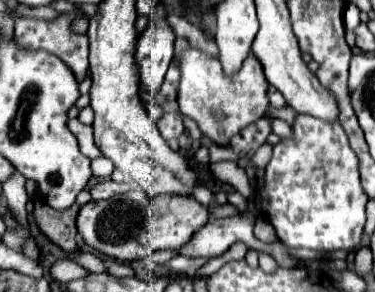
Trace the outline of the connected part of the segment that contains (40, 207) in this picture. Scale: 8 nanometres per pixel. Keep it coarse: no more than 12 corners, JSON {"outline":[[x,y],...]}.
{"outline":[[34,201],[38,229],[62,251],[76,249],[80,205],[56,211]]}

